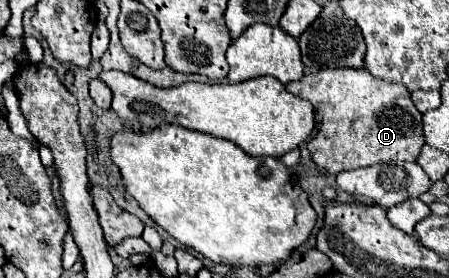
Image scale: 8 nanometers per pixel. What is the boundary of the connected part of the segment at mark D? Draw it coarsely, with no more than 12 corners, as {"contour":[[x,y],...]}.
{"contour":[[365,69],[287,85],[321,119],[321,173],[415,161],[421,113]]}

